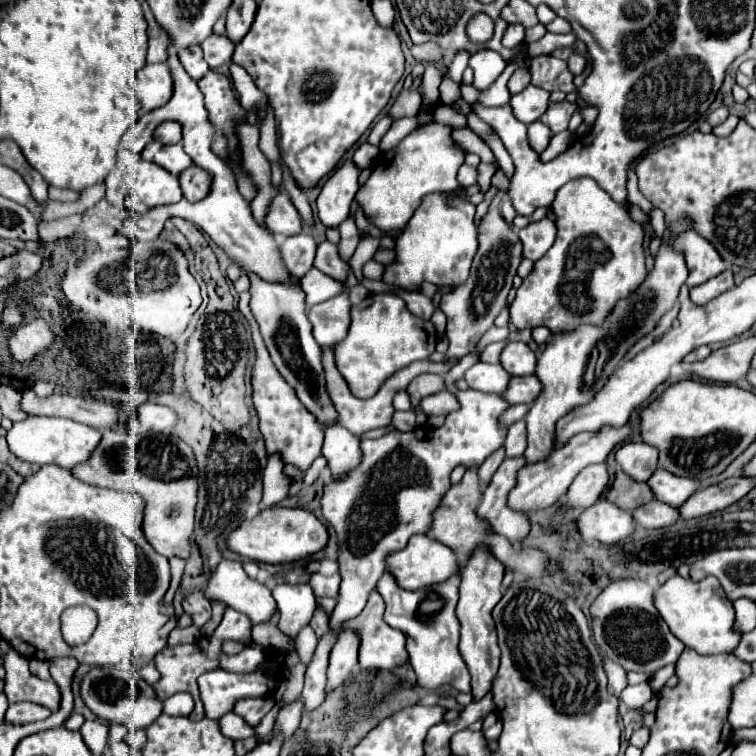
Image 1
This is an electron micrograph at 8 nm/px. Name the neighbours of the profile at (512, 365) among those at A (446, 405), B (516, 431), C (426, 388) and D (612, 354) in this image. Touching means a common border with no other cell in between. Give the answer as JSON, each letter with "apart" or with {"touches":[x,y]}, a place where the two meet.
{"A":"apart","B":"apart","C":"apart","D":{"touches":[536,363]}}

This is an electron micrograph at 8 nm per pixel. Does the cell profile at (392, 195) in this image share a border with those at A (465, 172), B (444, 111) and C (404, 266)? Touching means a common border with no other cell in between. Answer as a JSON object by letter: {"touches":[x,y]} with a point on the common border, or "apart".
{"A":{"touches":[456,175]},"B":{"touches":[442,123]},"C":{"touches":[421,202]}}

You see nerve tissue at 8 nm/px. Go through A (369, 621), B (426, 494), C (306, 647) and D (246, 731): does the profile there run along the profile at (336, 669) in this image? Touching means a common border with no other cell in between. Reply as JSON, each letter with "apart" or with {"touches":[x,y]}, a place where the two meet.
{"A":{"touches":[360,642]},"B":{"touches":[328,661]},"C":"apart","D":"apart"}

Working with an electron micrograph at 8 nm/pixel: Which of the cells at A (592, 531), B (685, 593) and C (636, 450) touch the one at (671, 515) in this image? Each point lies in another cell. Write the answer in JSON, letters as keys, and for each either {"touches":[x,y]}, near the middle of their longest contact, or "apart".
{"A":{"touches":[633,520]},"B":"apart","C":"apart"}

